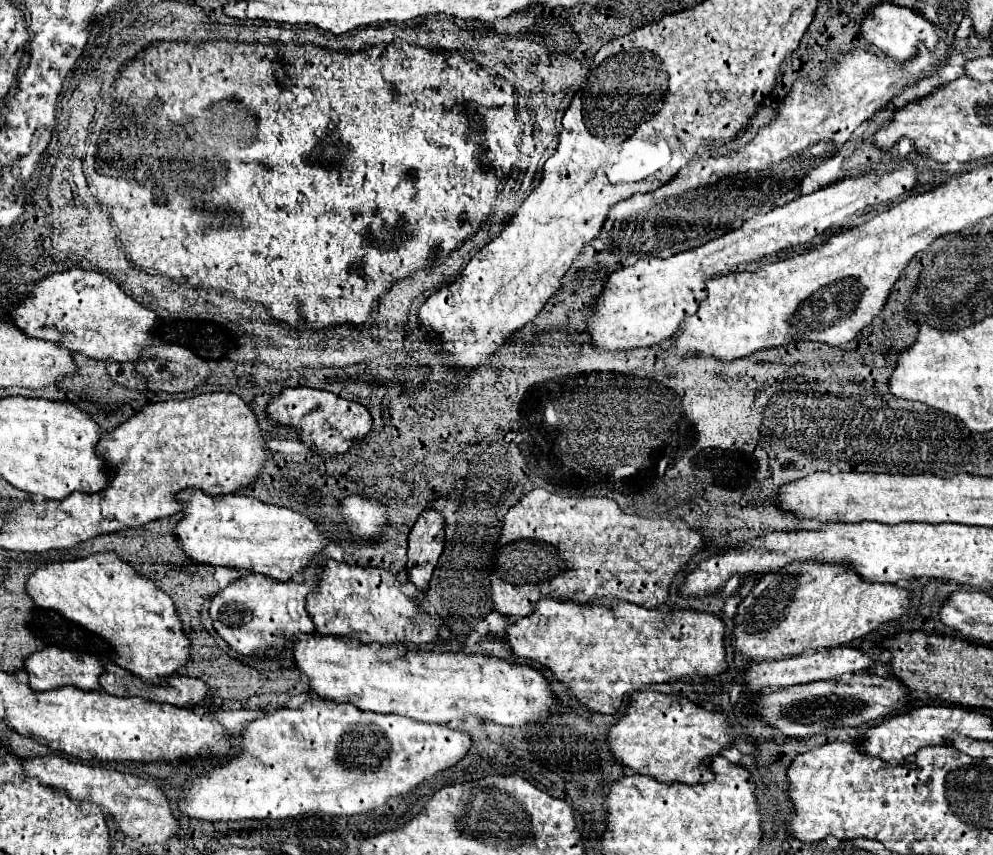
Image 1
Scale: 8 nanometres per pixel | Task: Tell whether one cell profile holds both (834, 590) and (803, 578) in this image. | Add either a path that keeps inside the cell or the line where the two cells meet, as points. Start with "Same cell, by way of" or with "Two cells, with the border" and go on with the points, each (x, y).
Same cell, by way of (802, 584)

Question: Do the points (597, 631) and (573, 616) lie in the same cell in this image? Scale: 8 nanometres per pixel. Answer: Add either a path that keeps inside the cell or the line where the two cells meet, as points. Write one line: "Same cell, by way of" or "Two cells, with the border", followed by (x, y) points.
Same cell, by way of (586, 629)

